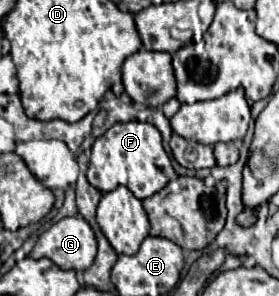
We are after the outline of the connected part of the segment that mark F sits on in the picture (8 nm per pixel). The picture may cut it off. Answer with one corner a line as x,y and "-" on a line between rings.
138,120
118,122
110,126
92,146
92,156
88,164
88,182
100,192
112,192
116,186
130,186
132,190
142,188
142,192
134,192
134,196
138,200
144,200
162,190
172,178
176,178
176,172
170,164
168,154
164,152
162,136
156,130
156,126
148,122

